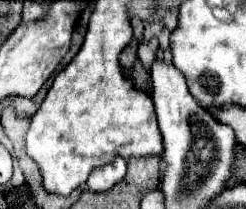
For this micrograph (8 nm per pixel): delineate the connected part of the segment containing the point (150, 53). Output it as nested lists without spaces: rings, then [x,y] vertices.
[[[158,39],[152,41],[142,41],[140,49],[138,49],[138,59],[142,61],[142,65],[146,67],[146,71],[152,69],[154,59],[158,57]]]

